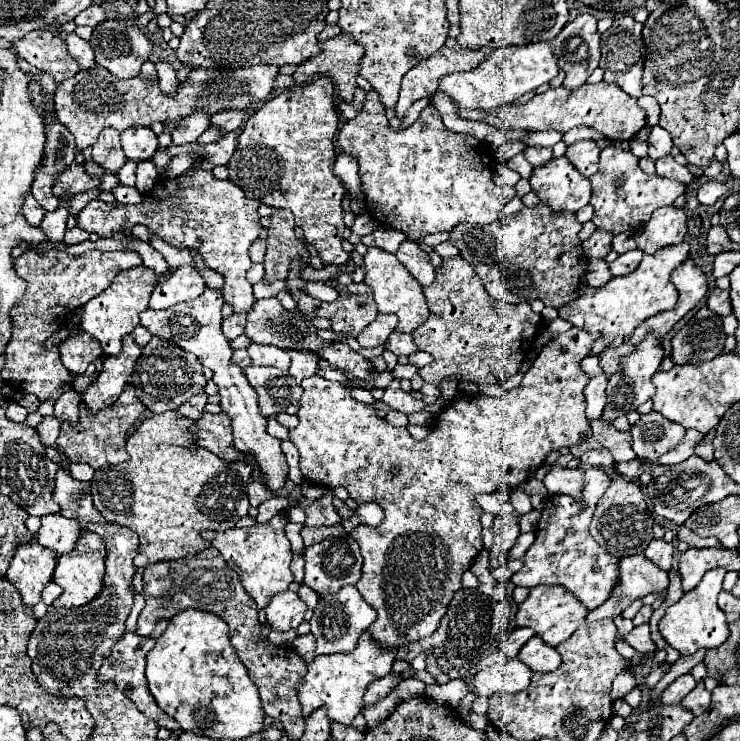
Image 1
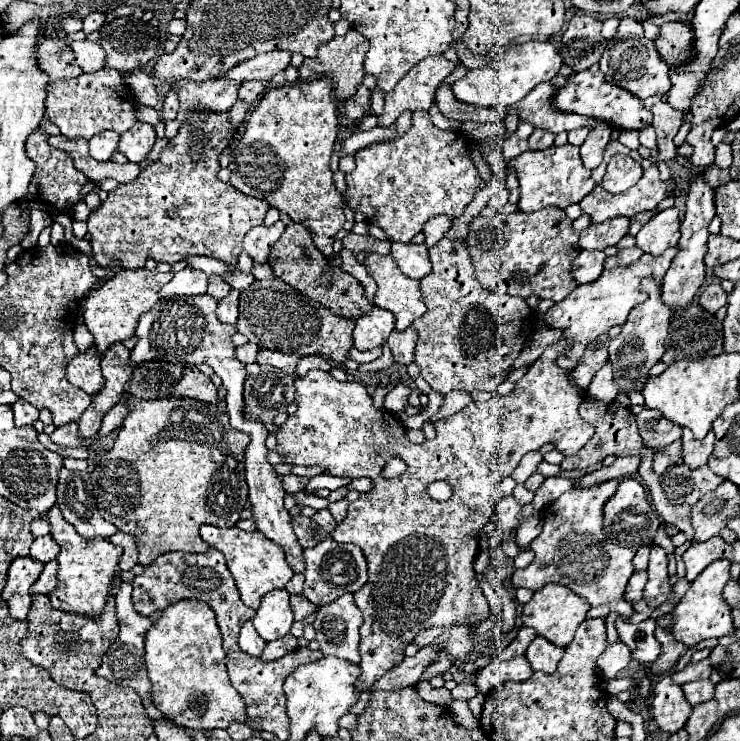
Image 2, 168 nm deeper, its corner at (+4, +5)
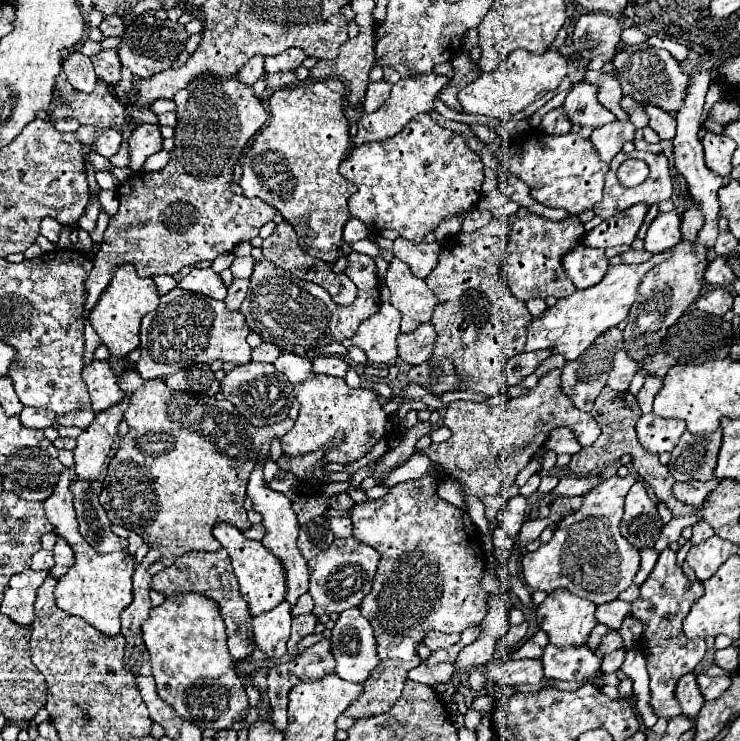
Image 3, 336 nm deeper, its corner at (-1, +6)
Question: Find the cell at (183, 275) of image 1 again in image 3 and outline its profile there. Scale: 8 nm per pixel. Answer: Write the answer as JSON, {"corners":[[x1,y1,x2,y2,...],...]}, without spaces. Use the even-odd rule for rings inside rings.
{"corners":[[211,267,209,269,193,269,187,277,183,277,177,287,193,291,193,293,201,293,213,299,225,299,227,287,223,285,219,273,215,273]]}

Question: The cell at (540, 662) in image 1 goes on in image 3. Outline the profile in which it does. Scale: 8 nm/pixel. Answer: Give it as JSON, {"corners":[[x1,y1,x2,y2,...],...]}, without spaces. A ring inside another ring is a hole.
{"corners":[[549,643,541,661,547,679,585,681,591,677,601,677,601,659,585,645,555,647,553,643]]}

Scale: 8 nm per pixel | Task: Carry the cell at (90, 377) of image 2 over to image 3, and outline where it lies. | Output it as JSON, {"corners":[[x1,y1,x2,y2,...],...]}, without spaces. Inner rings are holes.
{"corners":[[107,361,89,363,87,367,83,367,81,377,89,389,93,411,103,411,123,397,123,391,117,383,117,375]]}

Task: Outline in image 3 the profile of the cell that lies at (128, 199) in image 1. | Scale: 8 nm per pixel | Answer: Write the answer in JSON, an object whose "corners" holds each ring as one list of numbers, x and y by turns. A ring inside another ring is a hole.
{"corners":[[97,171,95,175,97,175,97,183,99,183,101,189,111,189,111,191,117,189,119,181,117,181,109,171]]}

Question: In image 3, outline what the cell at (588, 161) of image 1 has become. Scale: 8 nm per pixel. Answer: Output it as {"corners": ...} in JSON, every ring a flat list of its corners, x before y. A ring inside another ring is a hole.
{"corners":[[613,121,607,123,591,133,591,143,601,157,601,161,609,163,623,147,625,141,631,141,635,137,635,127,631,121]]}

